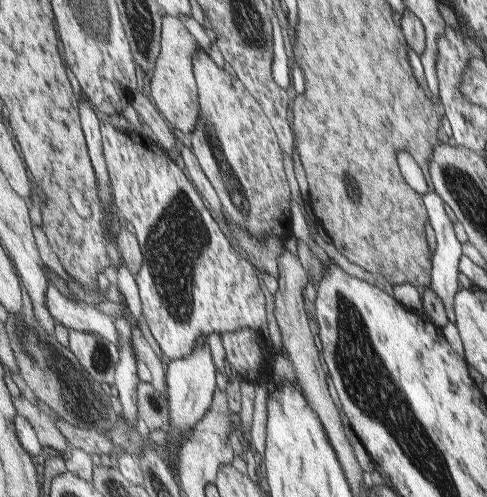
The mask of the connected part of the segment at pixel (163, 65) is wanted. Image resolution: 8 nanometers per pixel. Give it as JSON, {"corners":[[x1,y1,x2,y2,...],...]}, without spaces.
{"corners":[[167,15,163,18,163,36,161,54,157,59,152,79,150,81,151,94,154,103,159,107,172,128,177,128,185,134,192,135,199,127,199,89,194,68,195,54,199,52,200,44,195,36,187,30,181,17]]}

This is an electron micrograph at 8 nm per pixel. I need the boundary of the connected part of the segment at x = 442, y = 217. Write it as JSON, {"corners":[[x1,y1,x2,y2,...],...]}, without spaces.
{"corners":[[435,191,423,194,425,212,428,212,429,224,435,234,435,250,433,250,431,290,441,300,447,320,455,324,453,312,453,296,457,294,457,273,459,272,459,258,461,246,453,235,451,222,443,210,443,202]]}

